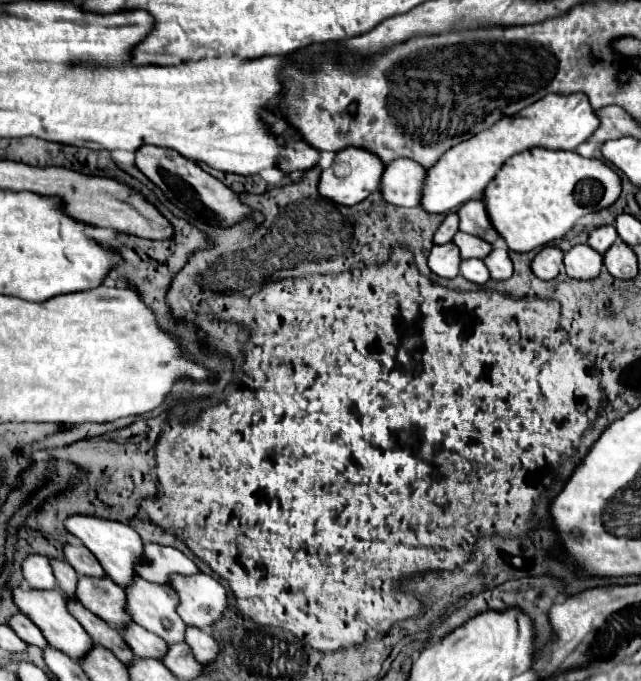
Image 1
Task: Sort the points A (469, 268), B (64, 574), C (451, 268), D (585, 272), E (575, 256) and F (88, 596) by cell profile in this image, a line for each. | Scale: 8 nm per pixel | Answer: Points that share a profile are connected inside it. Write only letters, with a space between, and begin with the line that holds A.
A
B
C
D E
F

